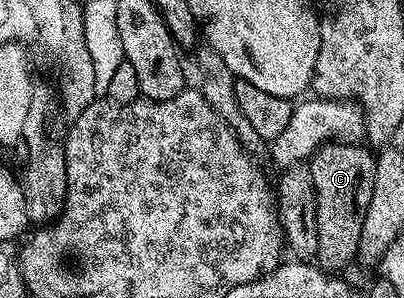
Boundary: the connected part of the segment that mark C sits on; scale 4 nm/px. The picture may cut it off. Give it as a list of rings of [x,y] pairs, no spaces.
[[[333,142],[320,147],[311,156],[309,166],[313,177],[313,189],[317,197],[315,259],[322,271],[343,273],[351,262],[356,262],[359,253],[365,213],[369,213],[369,201],[373,198],[375,155],[359,143]]]

